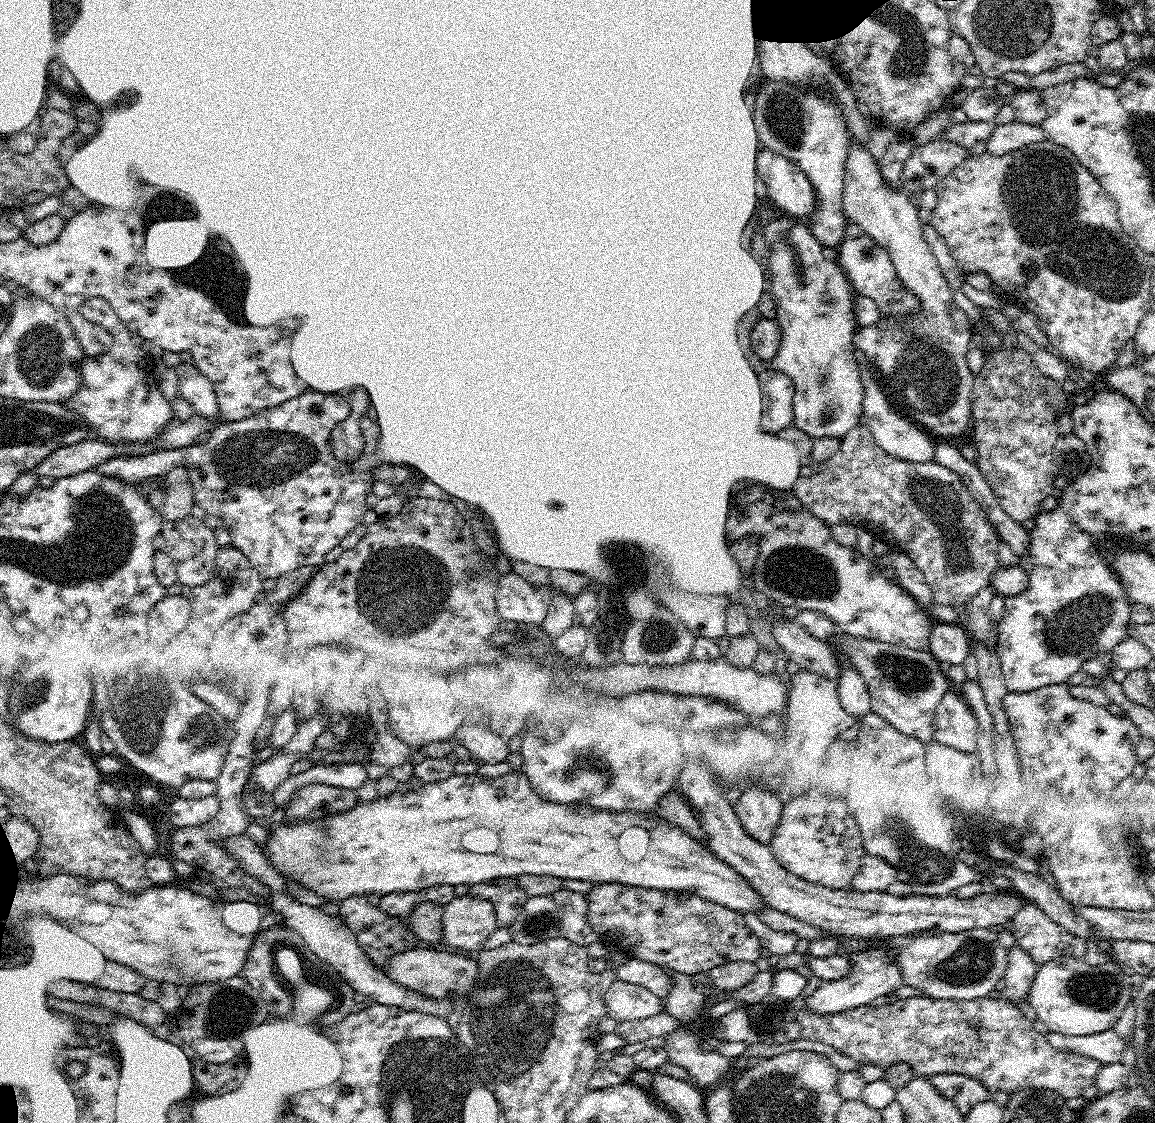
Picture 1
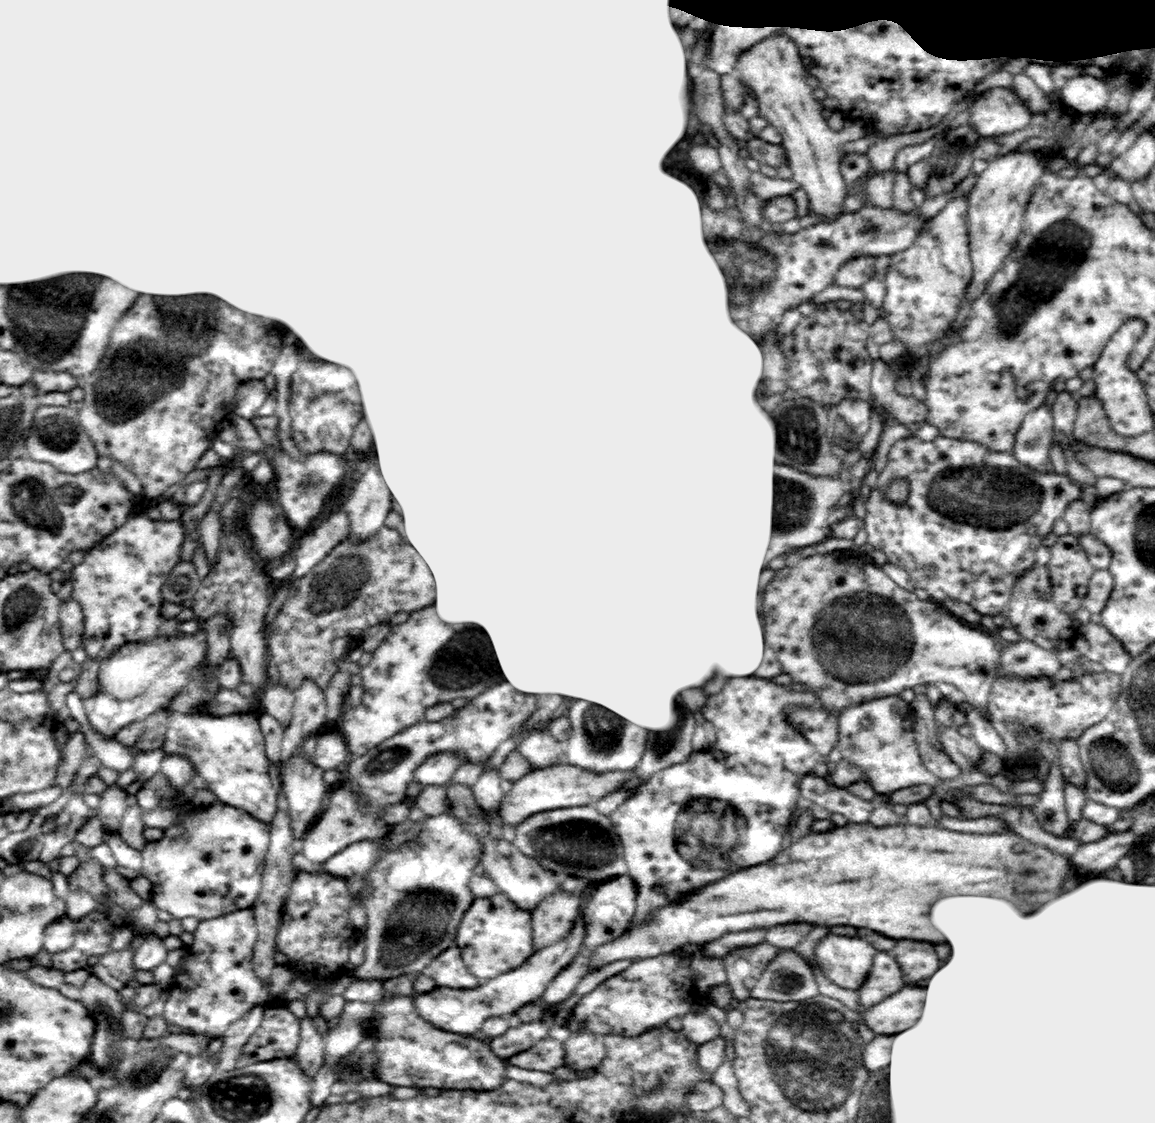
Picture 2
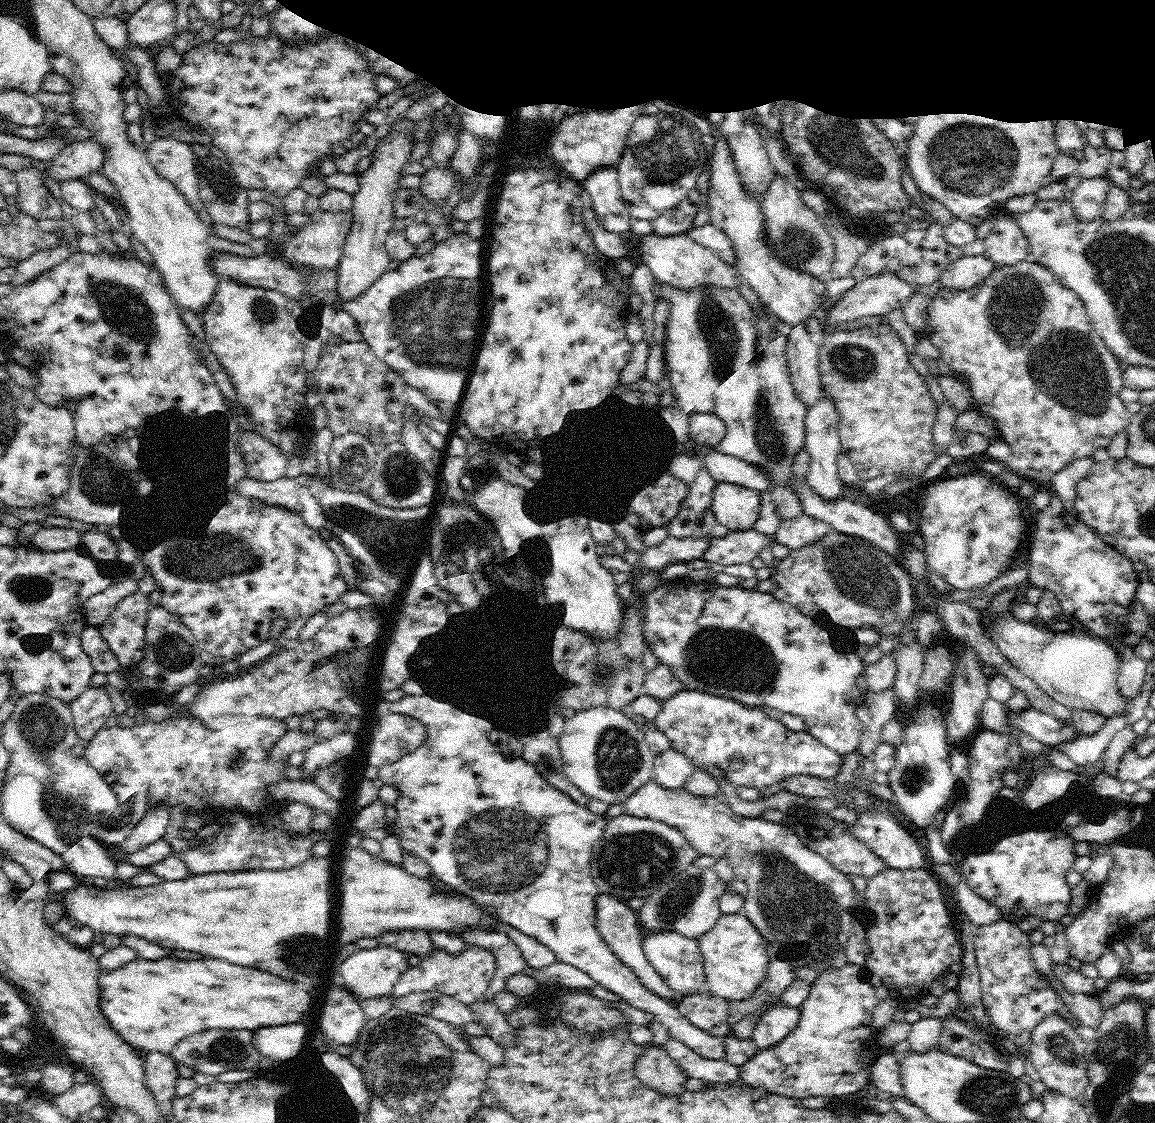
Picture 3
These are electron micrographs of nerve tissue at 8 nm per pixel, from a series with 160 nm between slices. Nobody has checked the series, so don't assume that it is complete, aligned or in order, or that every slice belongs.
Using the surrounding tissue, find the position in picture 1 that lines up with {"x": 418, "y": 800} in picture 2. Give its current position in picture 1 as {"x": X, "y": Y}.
{"x": 863, "y": 709}

